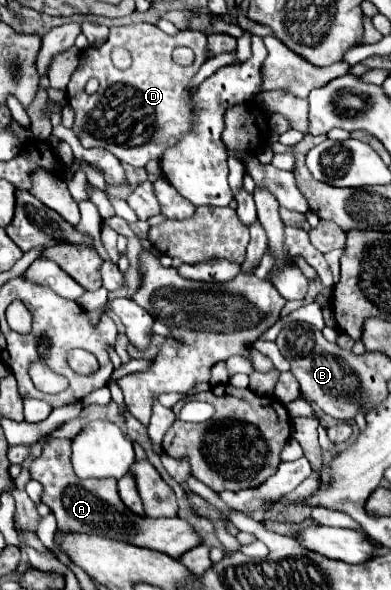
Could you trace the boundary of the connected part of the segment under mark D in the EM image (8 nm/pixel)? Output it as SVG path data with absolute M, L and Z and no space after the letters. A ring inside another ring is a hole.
M149 23L111 27L109 39L101 47L87 47L81 51L79 67L67 85L67 101L75 111L73 133L79 137L81 145L85 149L103 147L119 161L127 161L135 167L159 161L165 149L175 145L191 127L191 93L187 91L187 83L205 63L205 51L207 37L199 31L187 29L177 35L167 35ZM179 45L195 51L195 63L191 67L173 63L171 51ZM113 47L125 47L131 53L131 67L117 69L111 63ZM93 77L99 81L99 89L87 95L85 85Z

